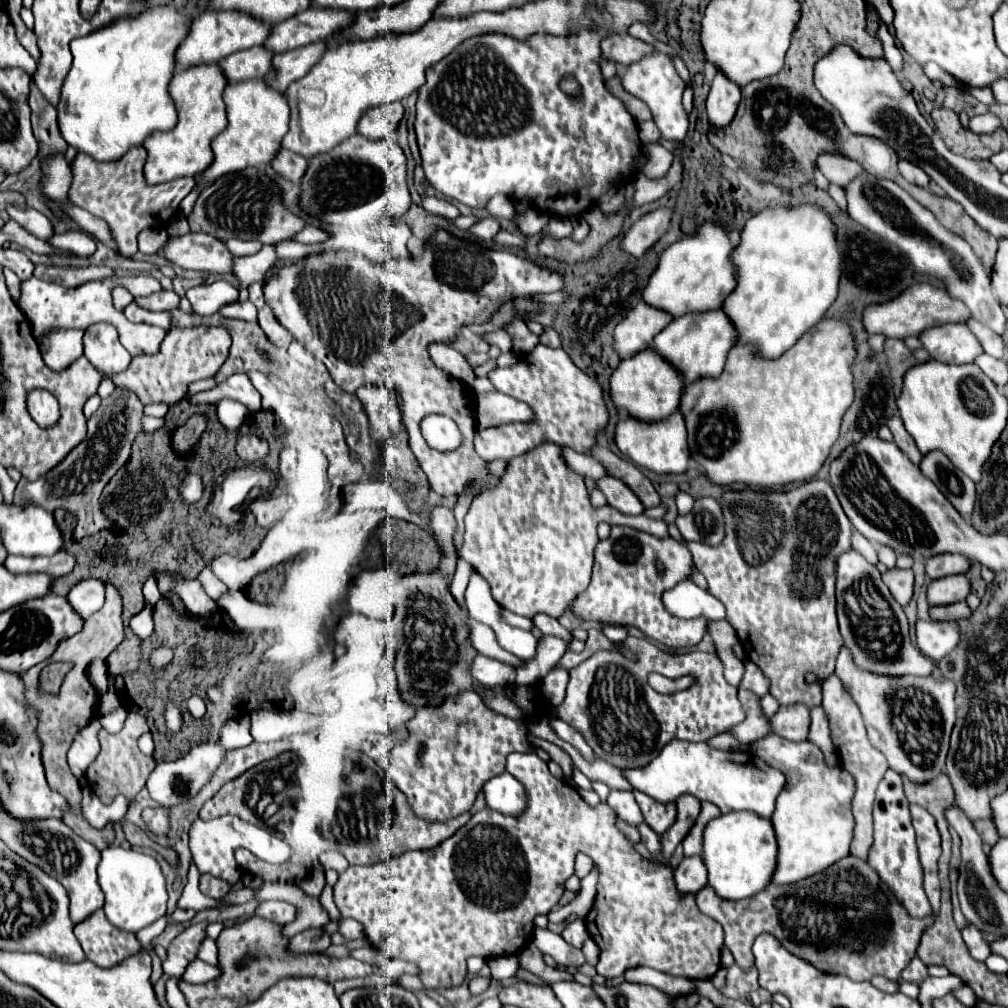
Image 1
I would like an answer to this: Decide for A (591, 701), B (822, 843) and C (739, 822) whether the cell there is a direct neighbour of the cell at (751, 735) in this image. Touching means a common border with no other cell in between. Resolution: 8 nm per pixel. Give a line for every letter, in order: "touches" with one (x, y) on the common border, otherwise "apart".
A: touches (742, 708)
B: touches (759, 738)
C: apart

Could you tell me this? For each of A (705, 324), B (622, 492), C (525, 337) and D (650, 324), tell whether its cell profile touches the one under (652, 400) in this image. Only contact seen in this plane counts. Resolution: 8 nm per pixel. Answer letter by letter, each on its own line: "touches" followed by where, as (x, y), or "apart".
A: touches (669, 363)
B: apart
C: apart
D: touches (636, 353)

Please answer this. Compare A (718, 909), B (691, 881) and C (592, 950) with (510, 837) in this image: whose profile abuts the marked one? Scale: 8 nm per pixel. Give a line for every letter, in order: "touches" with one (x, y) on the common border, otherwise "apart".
A: touches (710, 917)
B: touches (677, 888)
C: touches (597, 947)

